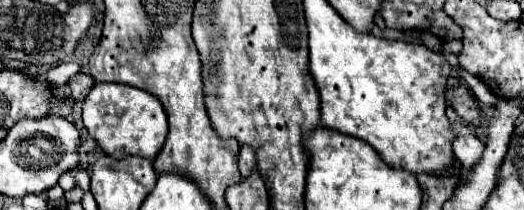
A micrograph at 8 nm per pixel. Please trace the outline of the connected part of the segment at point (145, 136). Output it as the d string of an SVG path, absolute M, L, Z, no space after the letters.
M97 83L89 91L83 101L83 125L101 149L115 159L125 155L153 159L167 137L167 113L157 97L121 83Z

